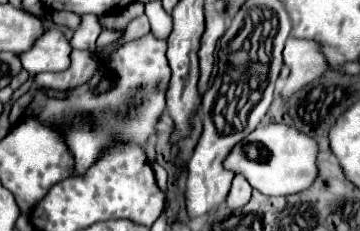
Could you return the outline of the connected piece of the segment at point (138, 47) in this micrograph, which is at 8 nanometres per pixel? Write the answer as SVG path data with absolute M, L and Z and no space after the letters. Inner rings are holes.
M150 32L142 40L128 42L122 48L118 48L110 56L108 64L102 66L102 68L110 70L110 72L100 72L100 76L94 76L88 84L70 90L68 100L54 100L54 98L46 98L46 96L38 94L34 98L34 102L30 104L30 108L28 108L28 112L32 108L40 108L40 116L46 122L54 122L54 124L58 124L62 128L62 132L66 136L66 144L72 150L74 160L76 160L76 170L74 170L76 176L84 174L94 164L94 160L102 154L102 150L108 148L116 140L132 140L132 142L138 142L140 146L144 146L154 136L154 132L156 132L154 124L158 122L158 118L160 118L160 114L164 110L164 94L166 94L166 88L168 88L168 82L170 82L170 68L168 68L168 60L166 60L166 40L156 40L152 36L152 32ZM102 74L108 74L108 76L114 74L116 86L110 92L94 94L92 88L98 84Z

